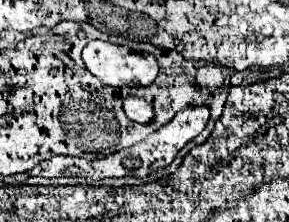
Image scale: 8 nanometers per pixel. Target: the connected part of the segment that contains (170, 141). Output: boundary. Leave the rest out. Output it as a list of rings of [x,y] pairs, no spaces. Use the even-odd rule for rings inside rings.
[[[196,105],[196,107],[188,107],[180,113],[176,113],[176,117],[166,123],[164,127],[160,127],[158,131],[154,131],[152,135],[148,135],[144,141],[140,141],[138,145],[132,145],[128,149],[122,149],[114,155],[108,155],[104,159],[98,161],[88,161],[88,159],[76,159],[76,157],[64,157],[64,155],[56,155],[50,159],[40,161],[34,169],[30,169],[26,175],[40,175],[40,177],[62,177],[62,175],[72,175],[72,177],[92,177],[92,179],[106,179],[106,177],[148,177],[158,169],[168,167],[174,157],[178,155],[178,151],[192,141],[194,137],[198,137],[206,123],[210,119],[210,111],[206,105]]]

